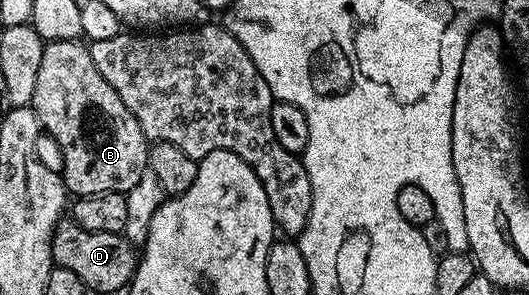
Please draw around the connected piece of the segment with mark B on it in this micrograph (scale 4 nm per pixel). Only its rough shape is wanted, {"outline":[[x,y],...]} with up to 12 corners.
{"outline":[[81,40],[43,50],[32,110],[74,197],[129,192],[150,141]]}

